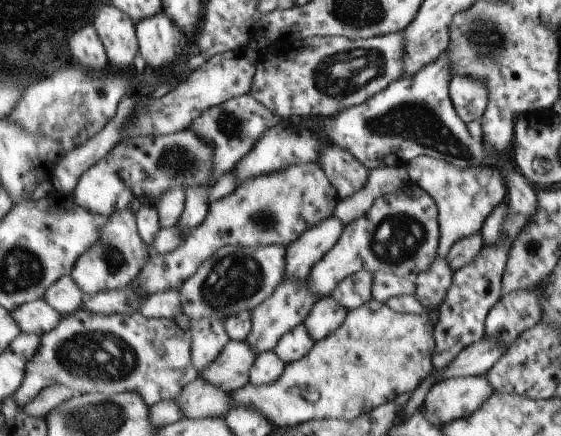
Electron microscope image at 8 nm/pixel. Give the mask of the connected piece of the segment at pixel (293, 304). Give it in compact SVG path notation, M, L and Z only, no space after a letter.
M282 279L282 283L276 285L276 288L260 304L249 311L251 327L245 343L255 355L272 351L284 333L303 322L315 300L316 298L307 291L305 280Z

